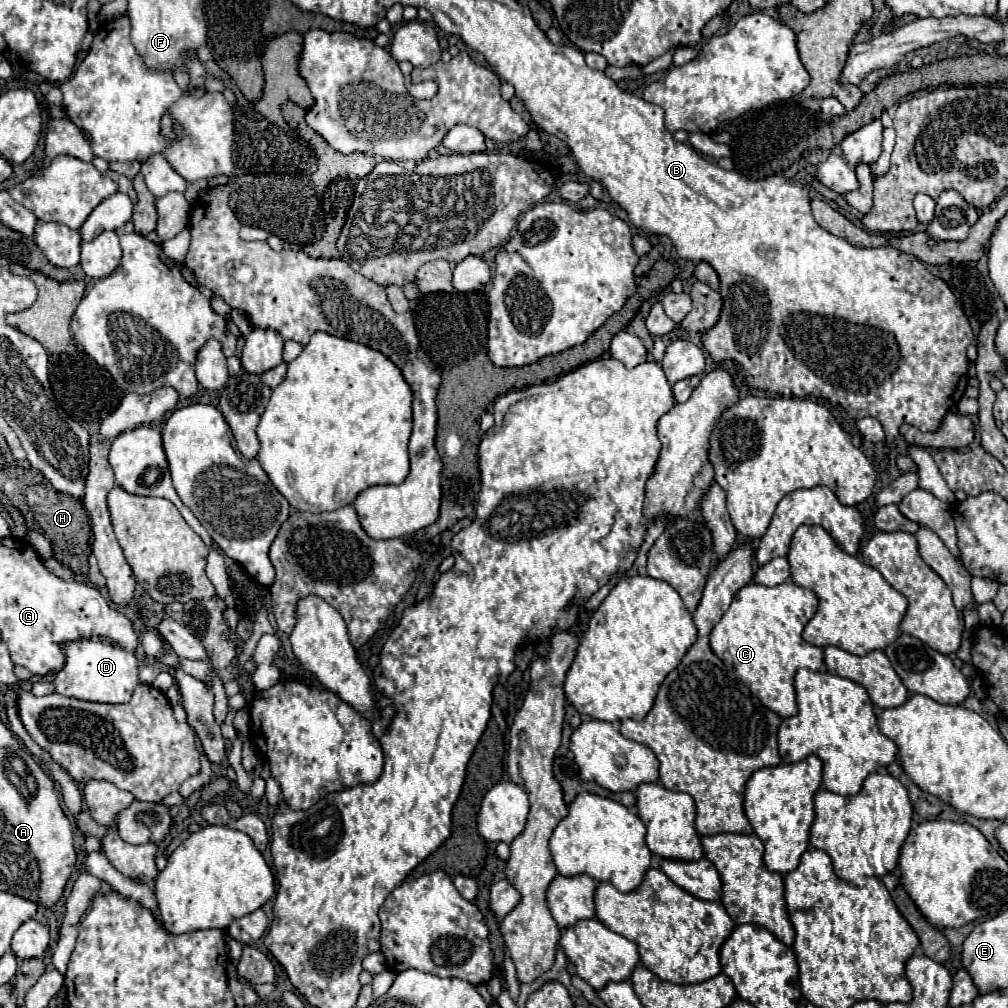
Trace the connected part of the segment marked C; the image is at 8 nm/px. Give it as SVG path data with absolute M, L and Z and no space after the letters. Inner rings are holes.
M786 580L778 586L746 584L734 596L722 620L710 632L710 648L742 680L750 692L780 718L798 712L794 674L798 668L820 670L824 664L824 650L802 640L802 630L818 608L818 598L812 590L796 586Z

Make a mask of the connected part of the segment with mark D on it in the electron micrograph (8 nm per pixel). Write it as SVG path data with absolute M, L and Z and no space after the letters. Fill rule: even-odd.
M102 640L70 642L64 646L64 650L66 650L66 664L62 670L56 672L52 680L56 694L108 704L122 704L132 698L132 692L138 684L138 660L134 652L128 652Z

